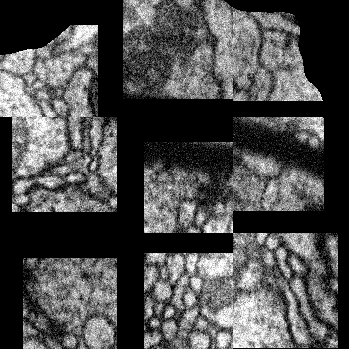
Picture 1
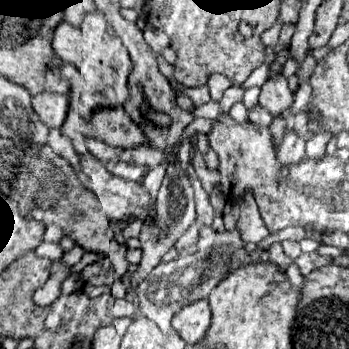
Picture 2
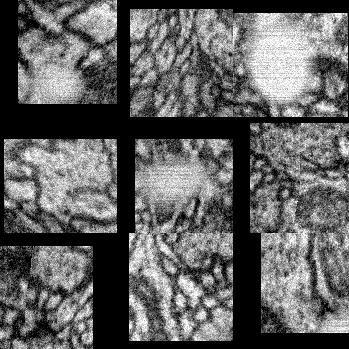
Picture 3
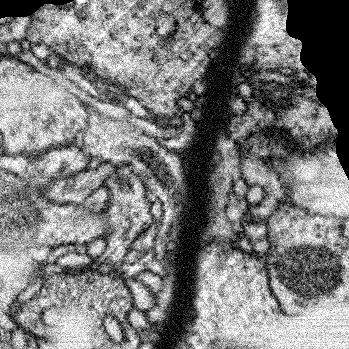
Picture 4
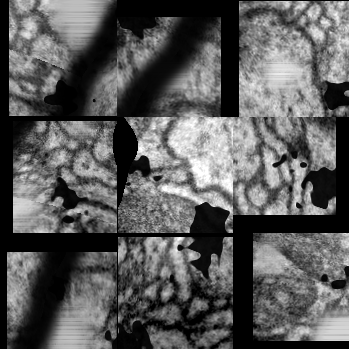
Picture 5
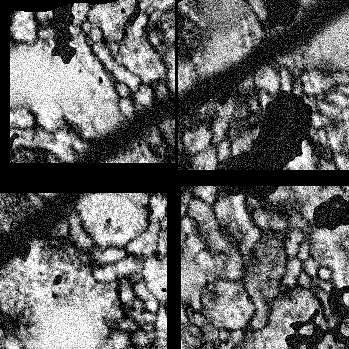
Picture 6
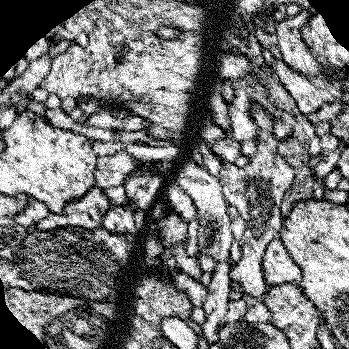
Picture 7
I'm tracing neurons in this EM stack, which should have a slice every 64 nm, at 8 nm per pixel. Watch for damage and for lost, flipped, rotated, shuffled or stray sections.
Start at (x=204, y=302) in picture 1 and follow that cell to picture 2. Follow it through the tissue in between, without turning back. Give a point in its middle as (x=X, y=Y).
(x=190, y=324)

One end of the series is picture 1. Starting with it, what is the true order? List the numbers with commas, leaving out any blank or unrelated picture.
1, 6, 5, 7, 4, 3, 2

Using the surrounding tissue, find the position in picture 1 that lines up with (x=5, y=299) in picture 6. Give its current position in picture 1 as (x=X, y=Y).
(x=45, y=304)

